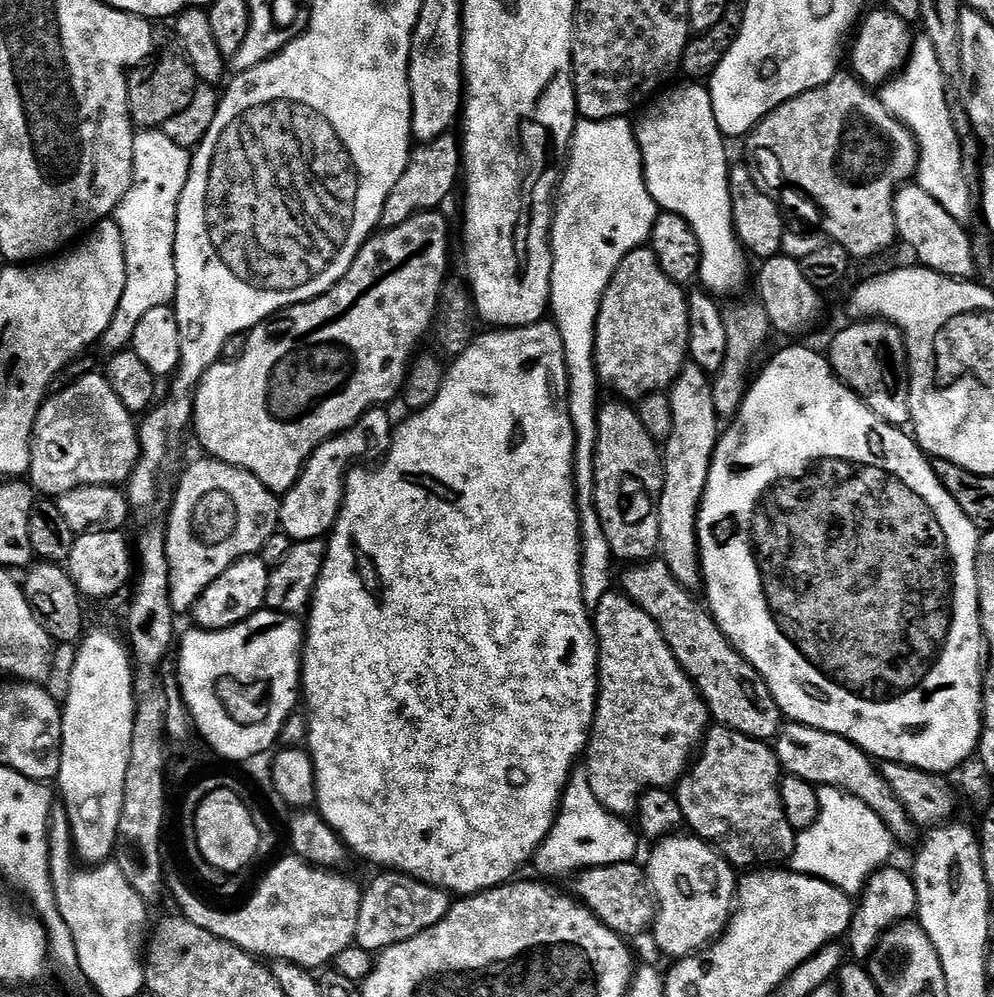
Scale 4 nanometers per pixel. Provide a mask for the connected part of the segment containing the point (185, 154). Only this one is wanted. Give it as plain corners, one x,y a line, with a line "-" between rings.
163,130
136,132
132,185
114,213
118,230
122,230
126,254
126,290
122,290
122,302
118,302
118,310
104,331
102,345
105,353
125,351
131,345
134,330
138,330
138,322
142,322
145,314
158,310
158,306
169,306
176,299
176,215
192,162
189,149
170,142

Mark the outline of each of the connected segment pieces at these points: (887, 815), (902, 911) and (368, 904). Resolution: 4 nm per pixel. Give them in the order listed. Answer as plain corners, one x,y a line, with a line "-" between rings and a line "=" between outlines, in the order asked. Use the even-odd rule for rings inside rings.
788,722
781,727
779,736
775,737
774,747
776,757
780,759
780,767
787,775
797,776
820,788
842,788
854,798
866,802
878,813
895,839
897,836
902,843
908,844
915,838
916,832
918,833
917,825
912,823
902,802
898,802
894,790
890,790
873,757
858,745
851,744
838,734
823,732
805,724
=
885,866
883,868
879,868
876,871
876,873
874,873
874,875
872,875
872,877
870,879
868,879
867,884
864,885
863,893
859,897
858,907
852,913
852,927
851,927
850,931
847,933
846,941
848,940
849,945
847,944
847,947
850,949
850,952
851,952
850,947
852,947
852,952
854,955
856,955
853,957
855,957
855,959
857,961
860,961
860,962
867,961
869,959
869,957
871,957
872,953
876,951
876,947
878,947
880,945
881,940
883,940
883,938
884,938
885,932
889,932
890,929
896,927
897,924
902,924
902,923
911,921
913,919
913,917
915,917
917,915
916,907
918,906
918,890
914,886
914,882
912,881
911,875
909,875
909,873
907,871
905,871
905,869
903,872
903,870
900,868
892,868
892,867
893,866
=
384,870
369,888
365,887
360,901
358,930
354,944
368,952
379,954
384,949
406,942
422,934
430,926
442,922
450,907
449,893
443,888
424,884
404,872

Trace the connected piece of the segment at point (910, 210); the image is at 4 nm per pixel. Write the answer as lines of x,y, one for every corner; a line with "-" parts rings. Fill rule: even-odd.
909,182
896,191
892,199
892,209
896,219
896,234
908,248
917,256
923,267
934,270
943,276
950,276
954,280
968,280
977,275
978,269
974,250
973,237
968,236
969,229
959,224
930,196
920,188
916,182

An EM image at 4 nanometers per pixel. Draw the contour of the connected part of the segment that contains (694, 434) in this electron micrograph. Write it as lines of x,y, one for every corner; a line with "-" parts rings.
691,362
685,363
667,393
672,407
673,428
662,448
664,485
660,499
660,552
670,566
670,574
683,588
699,589
700,543
696,533
696,519
706,490
716,441
722,435
722,421
714,410
713,377

